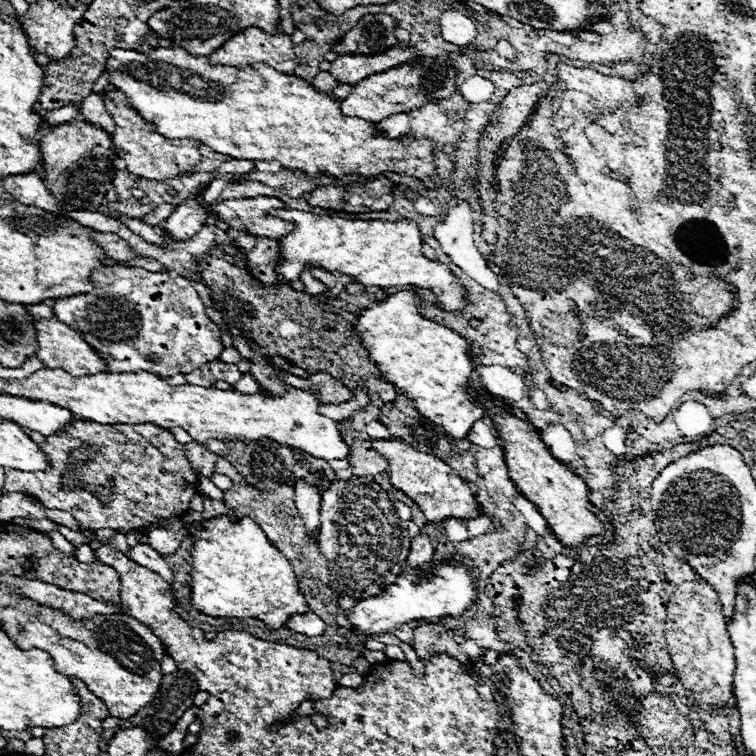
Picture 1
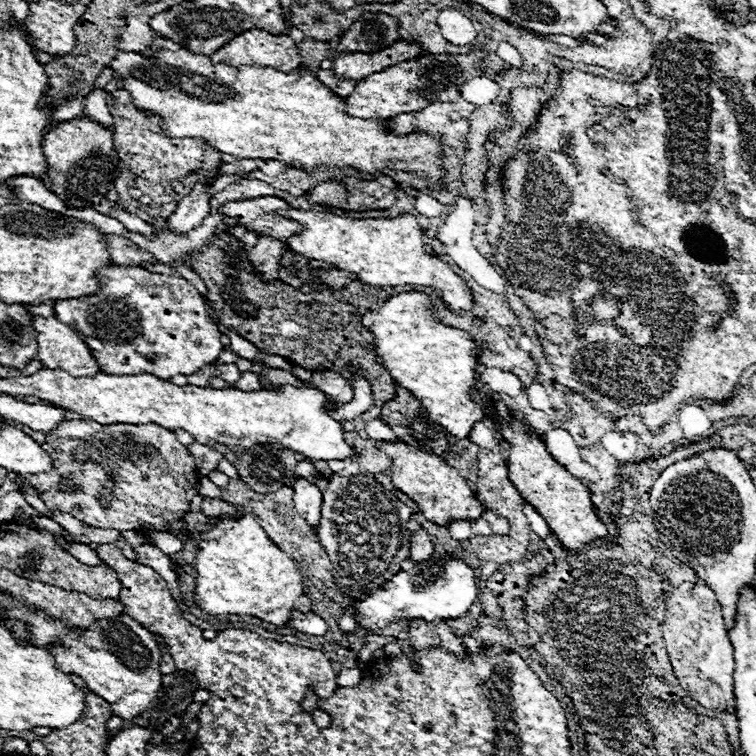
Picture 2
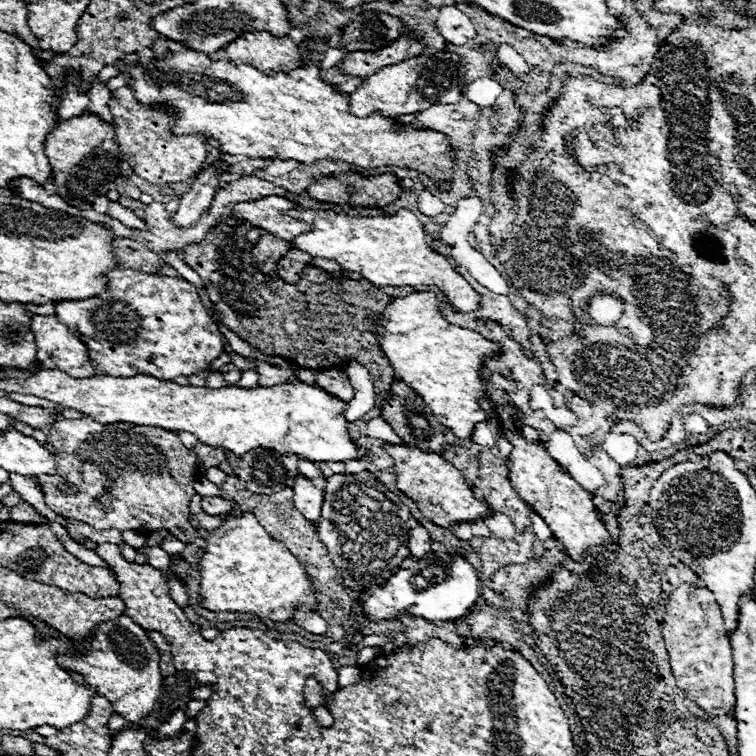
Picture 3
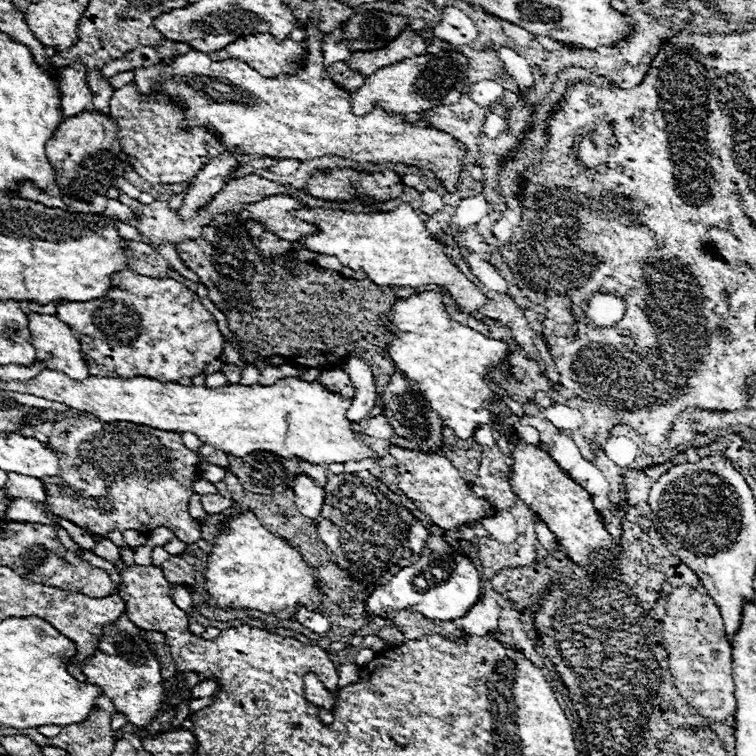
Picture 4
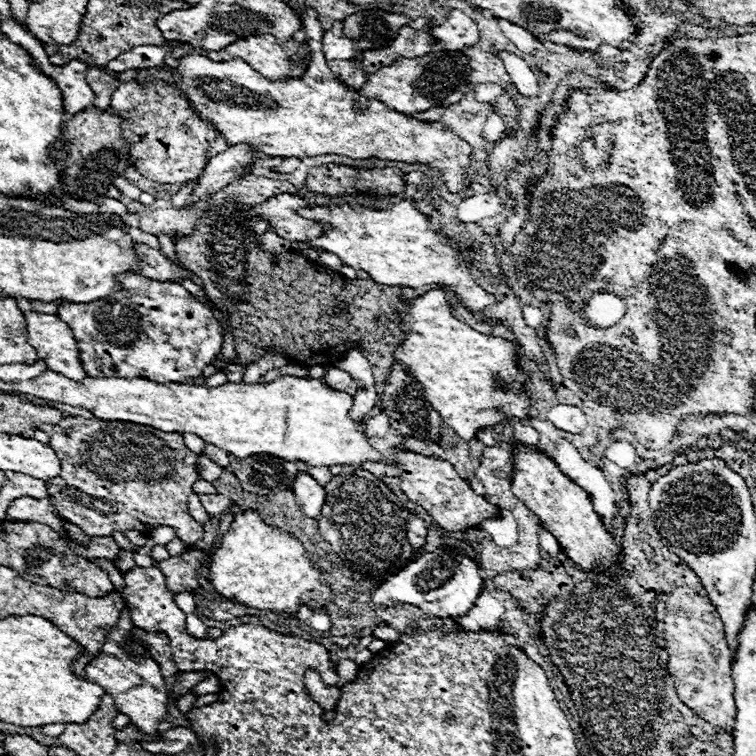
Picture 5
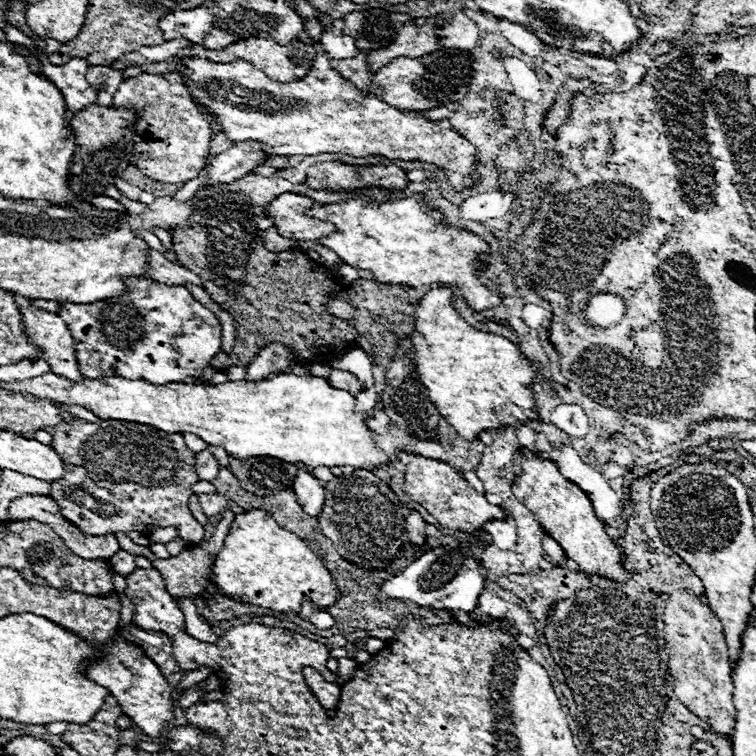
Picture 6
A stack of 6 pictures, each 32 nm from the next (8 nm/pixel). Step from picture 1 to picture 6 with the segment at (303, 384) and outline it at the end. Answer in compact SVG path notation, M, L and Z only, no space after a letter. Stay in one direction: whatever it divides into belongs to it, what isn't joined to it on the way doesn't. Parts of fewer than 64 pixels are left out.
M332 370L332 374L330 374L328 380L330 380L330 384L336 386L336 388L344 388L344 390L348 390L348 392L352 392L352 394L358 392L358 380L356 380L350 372Z

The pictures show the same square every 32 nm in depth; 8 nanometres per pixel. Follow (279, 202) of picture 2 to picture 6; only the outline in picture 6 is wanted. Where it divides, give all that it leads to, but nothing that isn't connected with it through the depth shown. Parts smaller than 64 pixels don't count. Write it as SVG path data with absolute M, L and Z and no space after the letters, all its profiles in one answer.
M282 194L266 206L266 214L274 216L274 226L284 238L292 240L320 240L334 232L334 224L310 218L306 210L316 202L302 194Z

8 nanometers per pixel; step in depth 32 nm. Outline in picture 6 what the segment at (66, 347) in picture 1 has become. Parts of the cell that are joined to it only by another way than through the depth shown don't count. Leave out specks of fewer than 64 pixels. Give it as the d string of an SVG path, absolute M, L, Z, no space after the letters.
M34 306L20 308L22 326L26 334L40 348L40 354L50 364L54 374L62 374L62 378L70 378L72 382L80 382L80 370L76 362L76 352L72 346L72 334L66 324L58 318L58 314L38 310Z

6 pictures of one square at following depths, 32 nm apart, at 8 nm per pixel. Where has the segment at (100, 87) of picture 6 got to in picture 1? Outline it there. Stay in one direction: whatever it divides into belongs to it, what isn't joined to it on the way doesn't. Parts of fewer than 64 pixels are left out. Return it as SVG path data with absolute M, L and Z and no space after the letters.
M104 92L86 96L86 98L82 100L80 114L82 114L82 118L84 118L84 120L88 120L88 122L92 122L92 124L96 124L96 126L104 128L106 132L114 134L116 126L114 126L114 120L110 118L110 114L106 112L106 106L104 106L102 96L104 96Z

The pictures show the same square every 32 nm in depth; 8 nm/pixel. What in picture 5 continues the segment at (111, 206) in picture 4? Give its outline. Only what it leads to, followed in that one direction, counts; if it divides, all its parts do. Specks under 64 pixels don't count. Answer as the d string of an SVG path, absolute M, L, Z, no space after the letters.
M104 198L102 204L100 204L100 210L108 212L108 214L118 214L118 216L126 216L128 214L126 206L122 202L114 200L114 198Z

